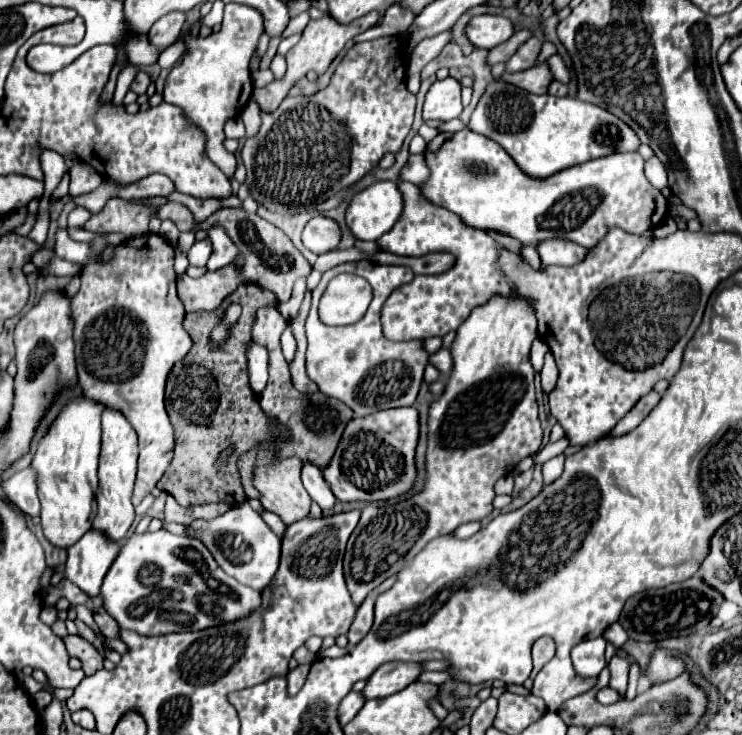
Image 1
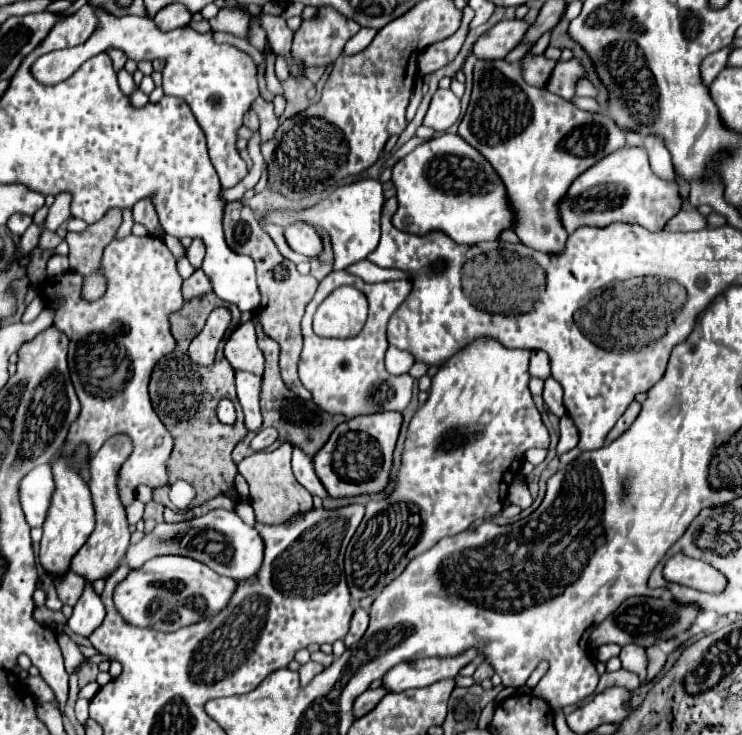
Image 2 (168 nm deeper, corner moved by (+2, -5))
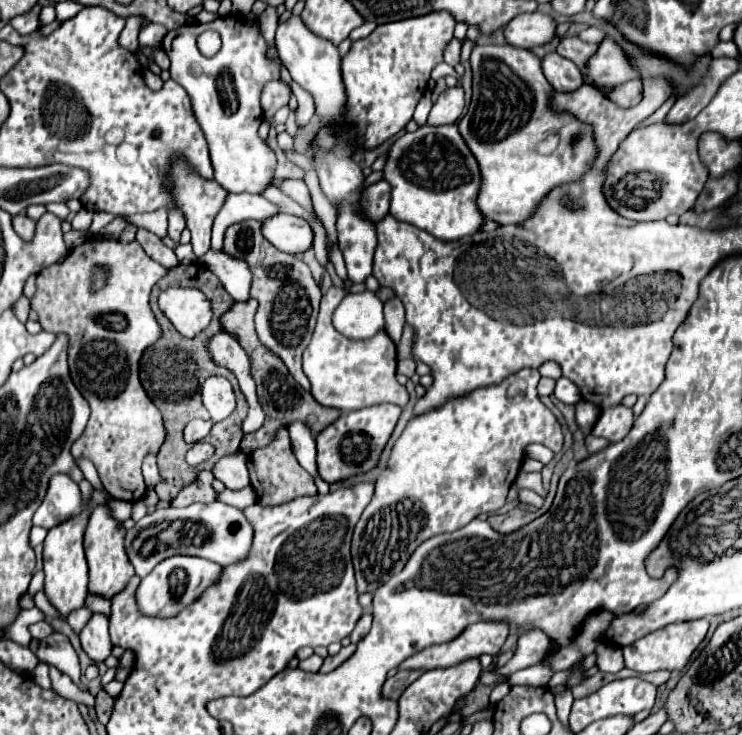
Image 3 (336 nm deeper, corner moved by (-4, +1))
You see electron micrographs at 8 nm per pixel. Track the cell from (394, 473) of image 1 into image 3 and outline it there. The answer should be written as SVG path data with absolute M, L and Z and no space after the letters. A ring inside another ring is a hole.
M371 405L359 411L351 411L341 415L335 423L325 427L317 435L317 473L323 481L335 483L349 475L365 473L373 469L379 461L379 455L389 441L395 423L401 415L401 407L397 405Z

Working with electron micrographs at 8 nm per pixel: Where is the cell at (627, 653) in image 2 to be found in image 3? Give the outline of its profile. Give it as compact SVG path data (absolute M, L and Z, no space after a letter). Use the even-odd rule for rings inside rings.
M695 619L695 621L685 621L685 623L673 623L667 627L661 627L659 631L653 631L645 635L643 639L637 639L633 645L623 647L623 657L625 657L625 667L633 669L637 673L651 673L659 669L667 671L683 671L685 665L689 663L691 655L695 649L701 645L701 641L707 635L707 619Z

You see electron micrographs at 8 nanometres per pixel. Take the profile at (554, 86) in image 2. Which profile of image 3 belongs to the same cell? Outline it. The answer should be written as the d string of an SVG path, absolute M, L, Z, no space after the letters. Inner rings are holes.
M611 37L603 39L599 51L589 59L587 71L587 75L599 85L619 85L639 77L627 59L627 53Z

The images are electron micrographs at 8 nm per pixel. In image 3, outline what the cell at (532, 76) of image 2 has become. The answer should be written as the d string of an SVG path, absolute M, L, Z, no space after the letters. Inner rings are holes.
M549 53L543 61L543 73L555 91L577 91L583 85L583 75L579 67L557 53Z

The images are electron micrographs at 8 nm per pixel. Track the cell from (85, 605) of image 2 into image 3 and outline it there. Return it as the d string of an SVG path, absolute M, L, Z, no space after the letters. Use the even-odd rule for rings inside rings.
M95 613L91 621L79 635L81 647L93 663L101 663L111 655L113 643L109 639L109 619L105 615Z

